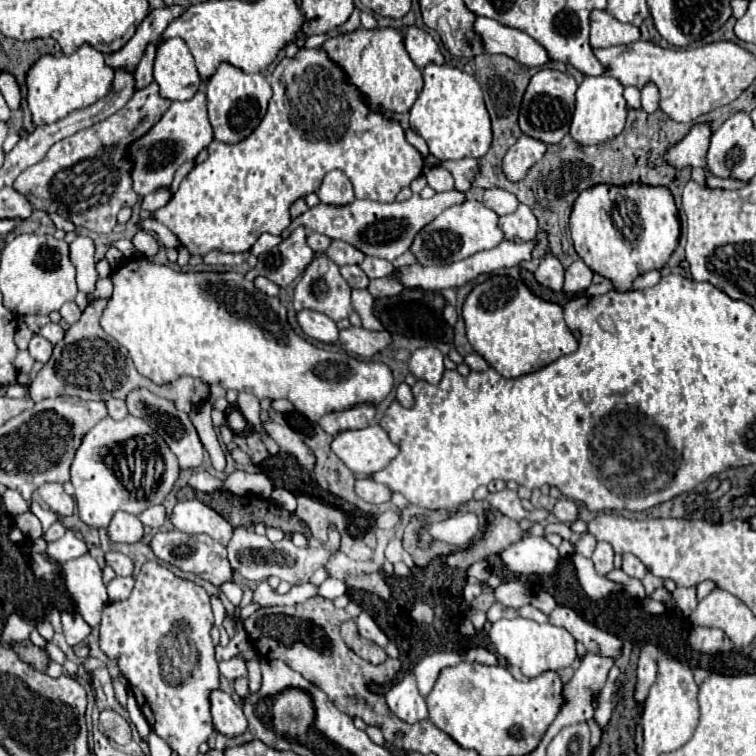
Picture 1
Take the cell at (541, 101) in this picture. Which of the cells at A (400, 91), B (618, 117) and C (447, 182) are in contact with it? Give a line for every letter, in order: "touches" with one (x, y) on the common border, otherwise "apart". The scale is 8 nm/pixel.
A: apart
B: touches (573, 109)
C: apart

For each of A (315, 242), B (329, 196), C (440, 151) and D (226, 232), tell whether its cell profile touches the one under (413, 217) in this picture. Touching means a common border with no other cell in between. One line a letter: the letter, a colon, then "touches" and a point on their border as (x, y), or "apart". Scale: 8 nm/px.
A: touches (321, 234)
B: touches (337, 204)
C: apart
D: touches (375, 200)

